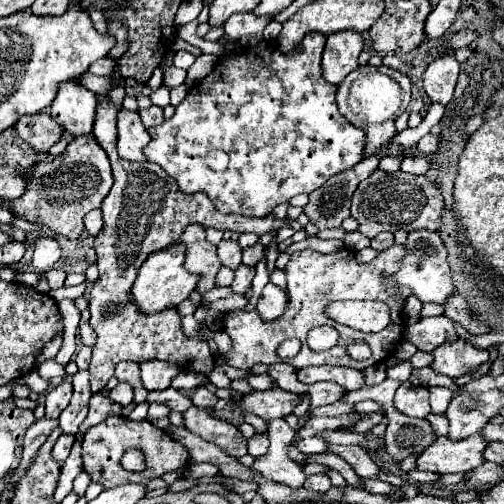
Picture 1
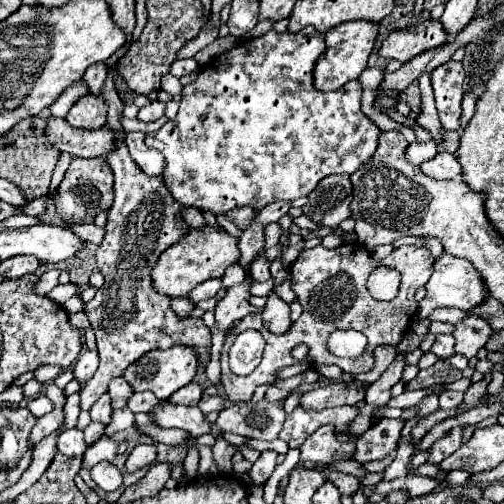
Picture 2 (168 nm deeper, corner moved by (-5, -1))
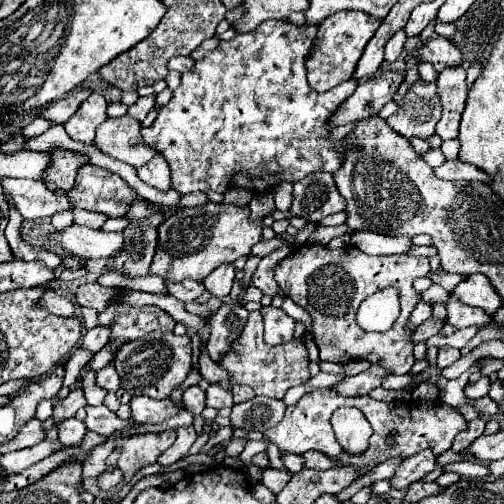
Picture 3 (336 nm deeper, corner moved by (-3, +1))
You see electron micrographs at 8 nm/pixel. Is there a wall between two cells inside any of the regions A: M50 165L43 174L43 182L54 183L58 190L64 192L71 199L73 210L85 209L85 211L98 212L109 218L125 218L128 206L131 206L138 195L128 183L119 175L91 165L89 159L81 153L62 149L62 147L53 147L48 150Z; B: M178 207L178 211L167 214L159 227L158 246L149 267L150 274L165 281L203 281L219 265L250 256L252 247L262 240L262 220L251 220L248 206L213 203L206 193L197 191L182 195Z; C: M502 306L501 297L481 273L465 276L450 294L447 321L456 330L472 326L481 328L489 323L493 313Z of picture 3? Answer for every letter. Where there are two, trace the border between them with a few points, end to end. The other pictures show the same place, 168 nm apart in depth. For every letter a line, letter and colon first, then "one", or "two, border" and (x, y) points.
A: two, border (88, 163), (86, 162), (76, 172), (74, 182), (66, 193)
B: two, border (209, 201), (200, 206), (182, 207), (180, 209)
C: two, border (451, 294), (463, 303), (483, 309), (491, 317)

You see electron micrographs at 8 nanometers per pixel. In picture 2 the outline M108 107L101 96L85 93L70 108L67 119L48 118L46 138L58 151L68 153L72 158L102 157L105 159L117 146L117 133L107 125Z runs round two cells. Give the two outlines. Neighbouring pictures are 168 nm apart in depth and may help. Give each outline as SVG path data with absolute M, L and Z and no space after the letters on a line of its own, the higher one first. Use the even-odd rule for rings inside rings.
M85 93L70 108L66 121L71 127L82 130L97 130L107 124L108 107L101 96Z
M61 118L47 119L46 138L58 151L68 153L72 158L105 159L117 146L117 133L109 125L97 130L82 130L71 127Z

